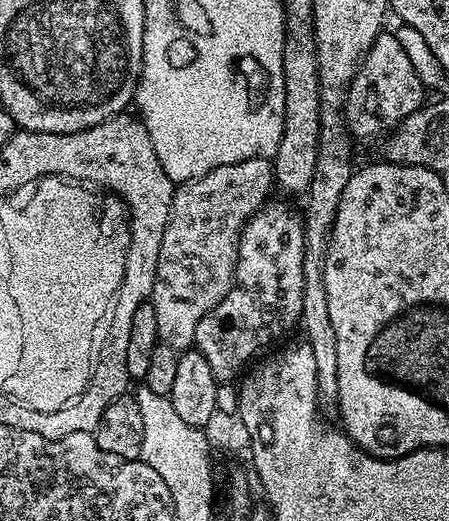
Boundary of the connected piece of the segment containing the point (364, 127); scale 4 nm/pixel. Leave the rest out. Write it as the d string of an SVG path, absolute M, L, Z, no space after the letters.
M382 30L368 52L364 53L360 68L356 71L352 83L348 85L348 97L344 103L344 118L350 125L353 137L368 136L371 132L388 134L425 103L426 97L424 95L426 95L424 83L420 81L420 75L416 73L410 62L410 54L406 54L406 50L398 42L395 31Z

